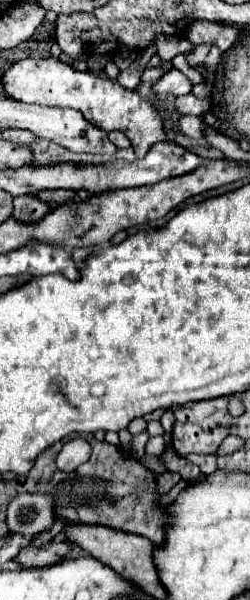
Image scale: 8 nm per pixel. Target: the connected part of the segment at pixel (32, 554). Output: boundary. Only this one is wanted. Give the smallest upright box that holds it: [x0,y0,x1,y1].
[16,540,72,568]

